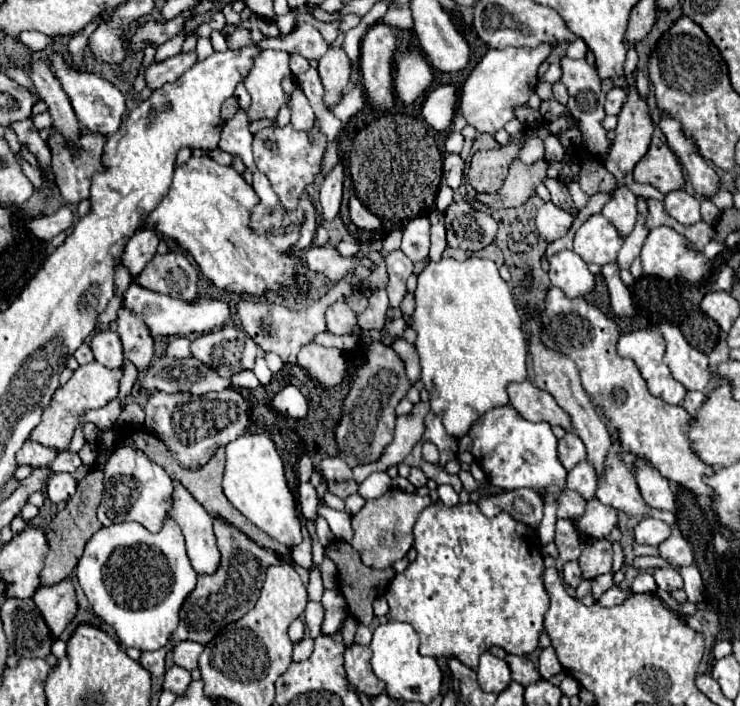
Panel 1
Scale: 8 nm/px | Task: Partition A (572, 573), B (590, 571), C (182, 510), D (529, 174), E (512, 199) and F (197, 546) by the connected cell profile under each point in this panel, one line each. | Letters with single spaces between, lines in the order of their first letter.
A
B
C F
D E

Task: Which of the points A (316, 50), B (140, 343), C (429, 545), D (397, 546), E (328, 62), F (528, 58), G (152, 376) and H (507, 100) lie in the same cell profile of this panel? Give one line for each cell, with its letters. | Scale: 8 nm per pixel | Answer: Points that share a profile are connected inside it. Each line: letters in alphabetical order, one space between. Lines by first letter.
A
B
C
D
E
F H
G

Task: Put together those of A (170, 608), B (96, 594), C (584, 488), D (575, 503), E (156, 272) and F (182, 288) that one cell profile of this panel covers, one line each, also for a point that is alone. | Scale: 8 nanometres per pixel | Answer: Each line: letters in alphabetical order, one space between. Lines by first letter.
A B
C
D
E F

